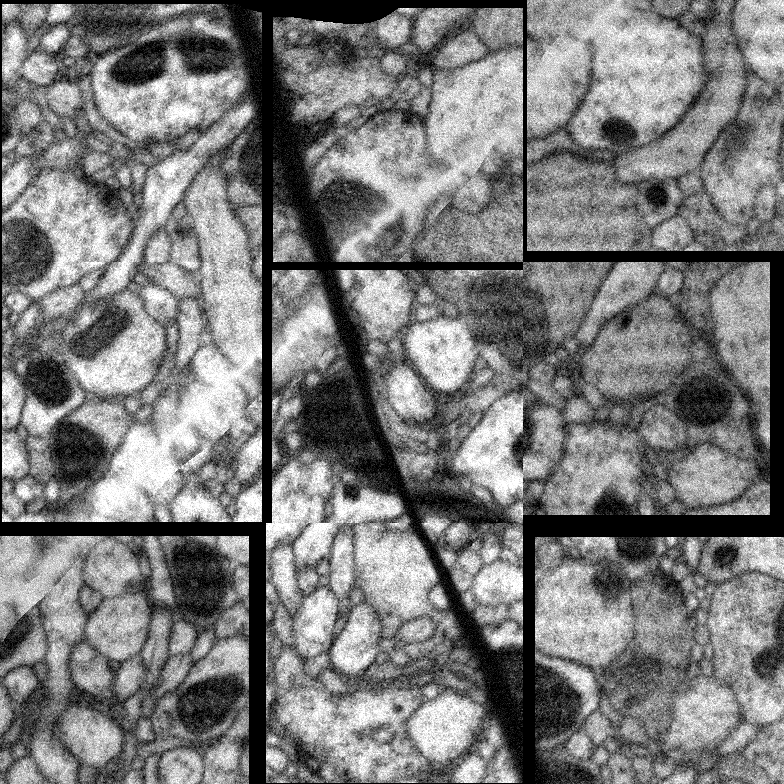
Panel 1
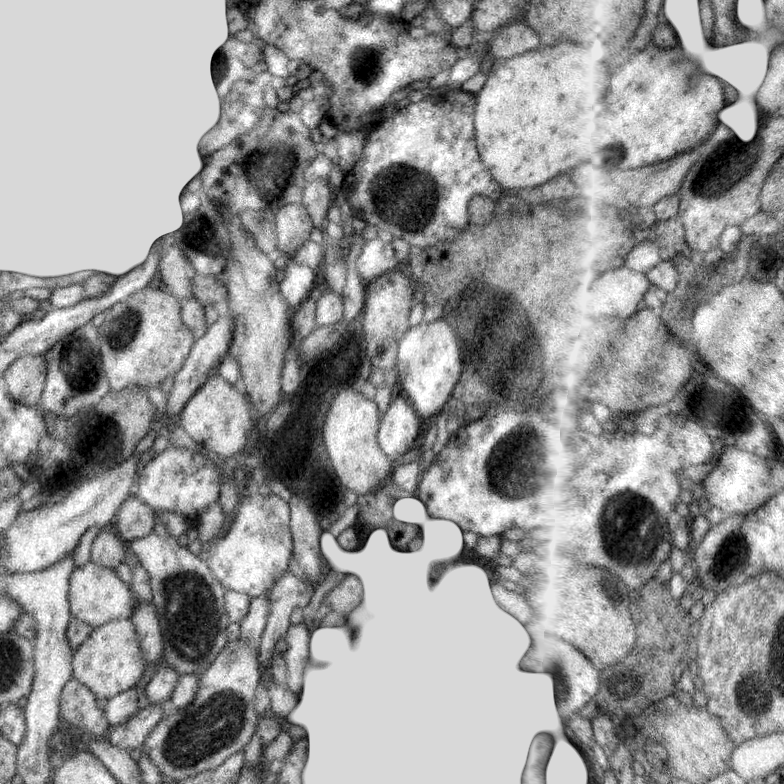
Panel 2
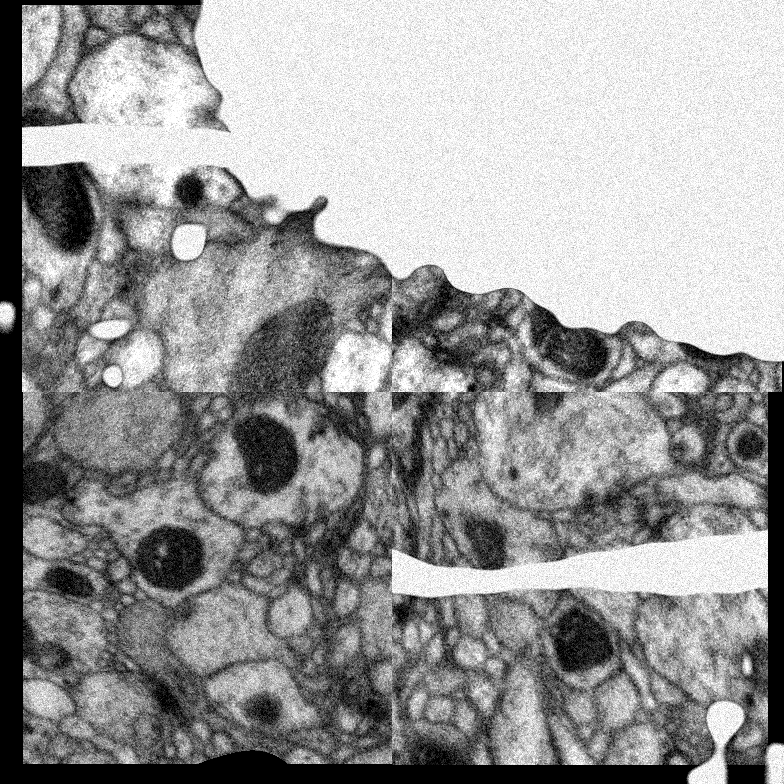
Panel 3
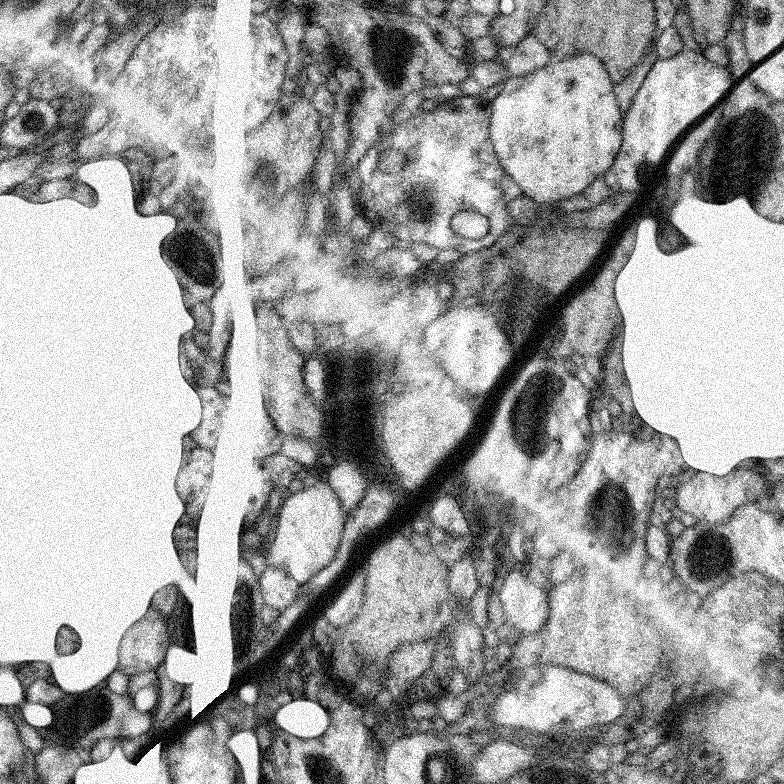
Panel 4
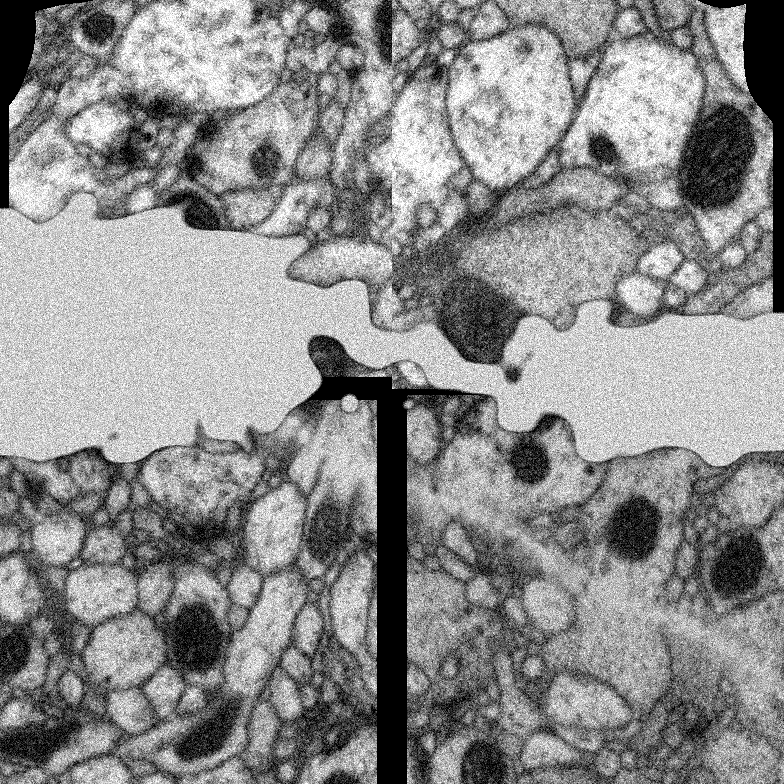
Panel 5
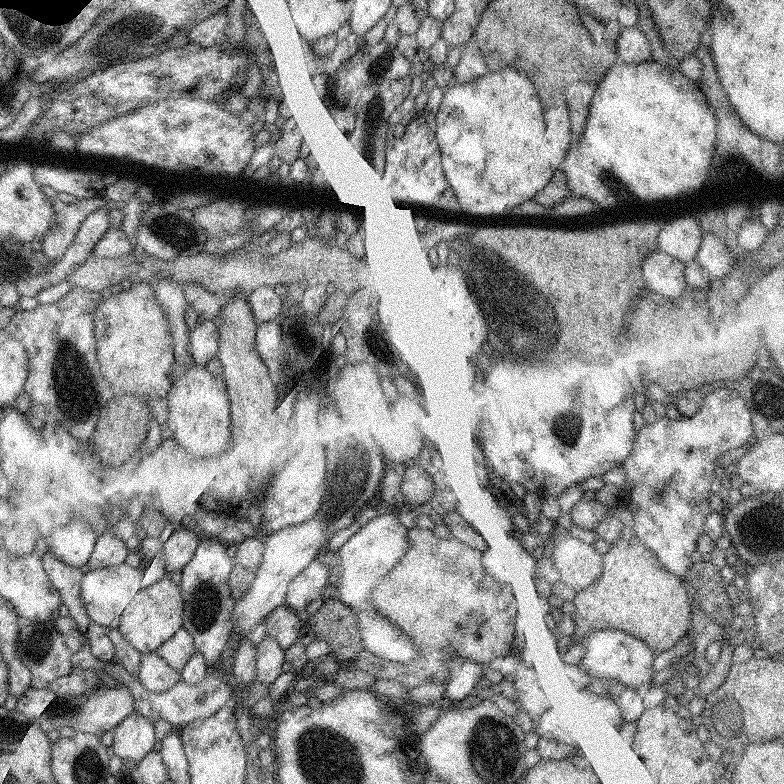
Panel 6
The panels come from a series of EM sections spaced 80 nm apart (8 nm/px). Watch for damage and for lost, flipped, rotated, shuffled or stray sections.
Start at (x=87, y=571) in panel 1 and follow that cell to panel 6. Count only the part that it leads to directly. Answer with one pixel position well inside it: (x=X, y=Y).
(x=108, y=594)

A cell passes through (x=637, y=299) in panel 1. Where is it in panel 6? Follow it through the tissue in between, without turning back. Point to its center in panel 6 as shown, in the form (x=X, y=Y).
(x=663, y=275)

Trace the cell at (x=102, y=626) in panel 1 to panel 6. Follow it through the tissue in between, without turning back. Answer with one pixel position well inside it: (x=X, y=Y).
(x=148, y=619)

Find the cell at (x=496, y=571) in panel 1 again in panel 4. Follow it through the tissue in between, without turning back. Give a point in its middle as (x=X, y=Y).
(x=523, y=606)

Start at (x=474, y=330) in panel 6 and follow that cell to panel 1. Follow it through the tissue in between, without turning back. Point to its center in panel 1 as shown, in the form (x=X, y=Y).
(x=441, y=348)

